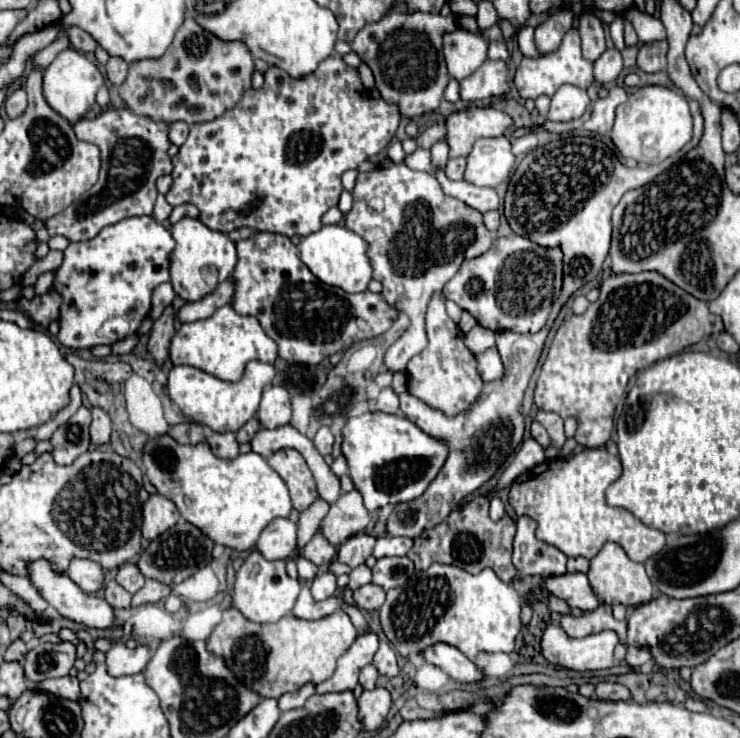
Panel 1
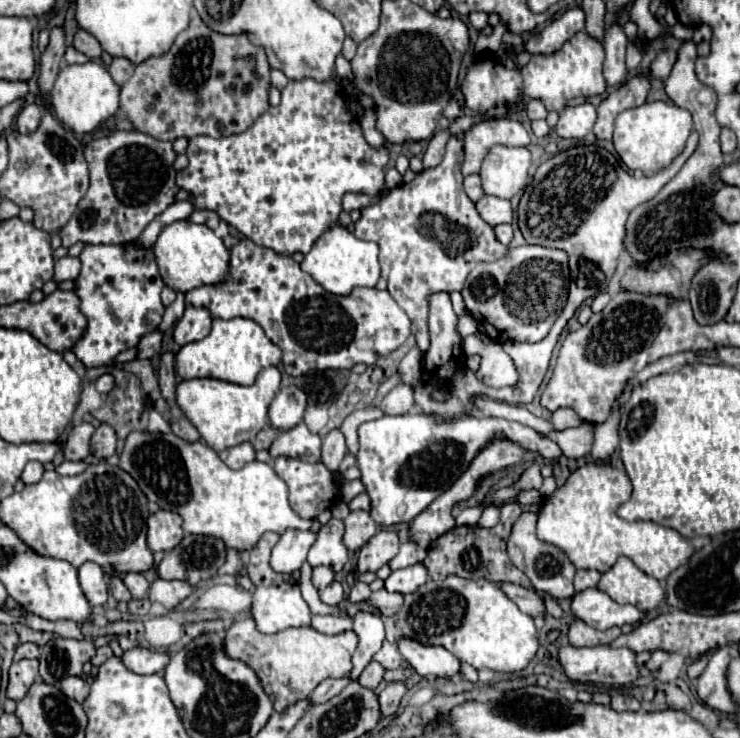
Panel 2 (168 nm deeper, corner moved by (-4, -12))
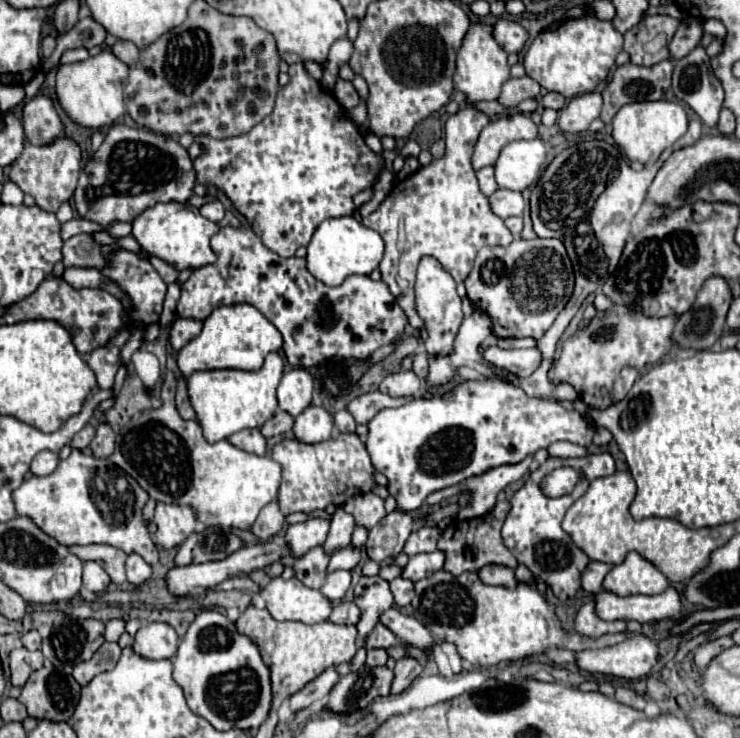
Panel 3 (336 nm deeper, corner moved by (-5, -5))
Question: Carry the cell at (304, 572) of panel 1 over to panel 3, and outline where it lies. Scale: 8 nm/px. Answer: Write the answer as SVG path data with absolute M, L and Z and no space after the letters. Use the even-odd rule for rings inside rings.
M348 545L348 547L344 547L344 549L340 549L338 553L332 555L328 573L336 571L336 569L348 569L350 571L350 569L354 569L360 563L360 559L362 559L362 549Z

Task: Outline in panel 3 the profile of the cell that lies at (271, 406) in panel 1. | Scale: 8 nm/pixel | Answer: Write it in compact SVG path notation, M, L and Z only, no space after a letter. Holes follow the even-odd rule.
M292 369L290 373L284 373L280 385L278 385L278 407L296 417L306 409L312 401L314 391L314 379L306 369Z

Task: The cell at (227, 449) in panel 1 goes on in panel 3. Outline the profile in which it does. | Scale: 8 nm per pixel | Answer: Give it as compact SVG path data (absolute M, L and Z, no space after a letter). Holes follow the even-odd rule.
M242 429L242 433L234 433L234 437L230 437L228 441L248 453L266 455L266 439L260 429Z

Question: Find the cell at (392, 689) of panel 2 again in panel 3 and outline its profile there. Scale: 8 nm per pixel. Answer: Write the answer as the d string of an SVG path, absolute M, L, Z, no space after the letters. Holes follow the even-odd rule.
M414 657L398 659L394 667L394 685L390 693L402 693L420 673L422 673L422 665Z

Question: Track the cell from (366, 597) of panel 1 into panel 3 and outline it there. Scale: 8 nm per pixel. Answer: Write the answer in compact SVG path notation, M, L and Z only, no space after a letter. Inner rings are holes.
M396 577L392 583L390 583L390 589L394 593L394 601L398 607L406 607L410 605L412 597L414 597L414 583L410 579L404 579L404 577Z

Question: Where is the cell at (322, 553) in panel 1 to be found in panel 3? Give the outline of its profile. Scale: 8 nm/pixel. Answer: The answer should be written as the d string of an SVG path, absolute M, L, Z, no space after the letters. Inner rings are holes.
M338 509L332 517L332 525L330 525L330 533L328 533L328 539L324 543L324 549L326 553L334 553L336 549L342 549L350 543L350 537L352 537L352 531L354 531L356 523L354 523L354 517L348 515L344 509Z

